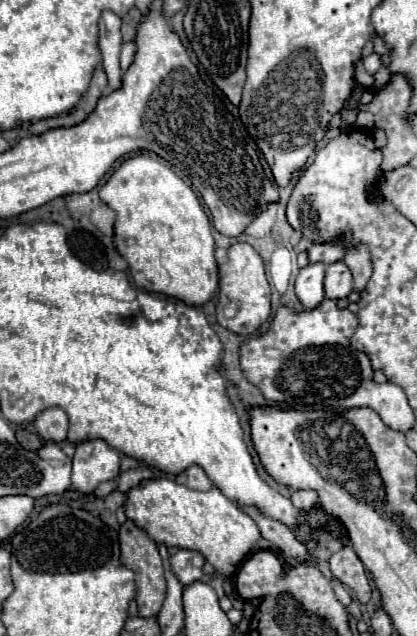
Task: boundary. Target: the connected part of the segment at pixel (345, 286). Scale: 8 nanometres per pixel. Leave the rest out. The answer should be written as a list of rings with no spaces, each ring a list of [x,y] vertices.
[[[343,261],[327,265],[325,273],[325,297],[343,299],[353,291],[353,275]]]

